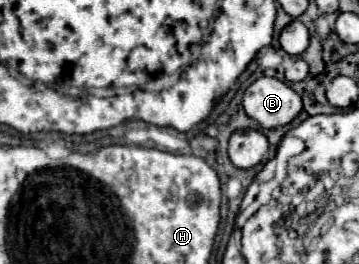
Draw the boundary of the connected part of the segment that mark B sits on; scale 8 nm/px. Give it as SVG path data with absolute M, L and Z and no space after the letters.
M260 77L246 87L242 99L248 117L258 121L264 129L290 123L302 109L302 99L284 81L274 77Z

